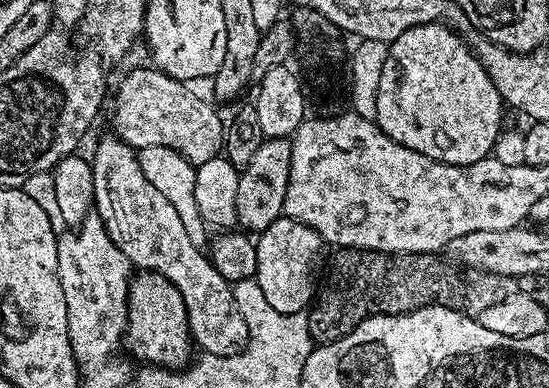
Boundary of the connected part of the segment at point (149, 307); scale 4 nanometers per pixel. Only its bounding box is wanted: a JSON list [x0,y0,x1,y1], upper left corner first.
[125,272,193,370]

